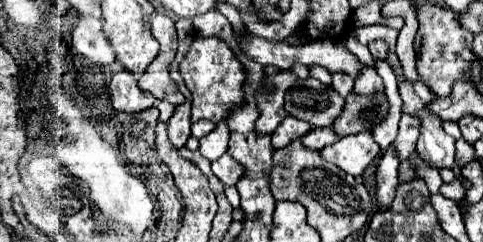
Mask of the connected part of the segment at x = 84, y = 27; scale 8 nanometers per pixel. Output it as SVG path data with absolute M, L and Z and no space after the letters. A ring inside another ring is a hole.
M81 17L81 21L73 27L73 47L95 63L103 63L105 59L115 61L115 51L103 33L101 19Z

